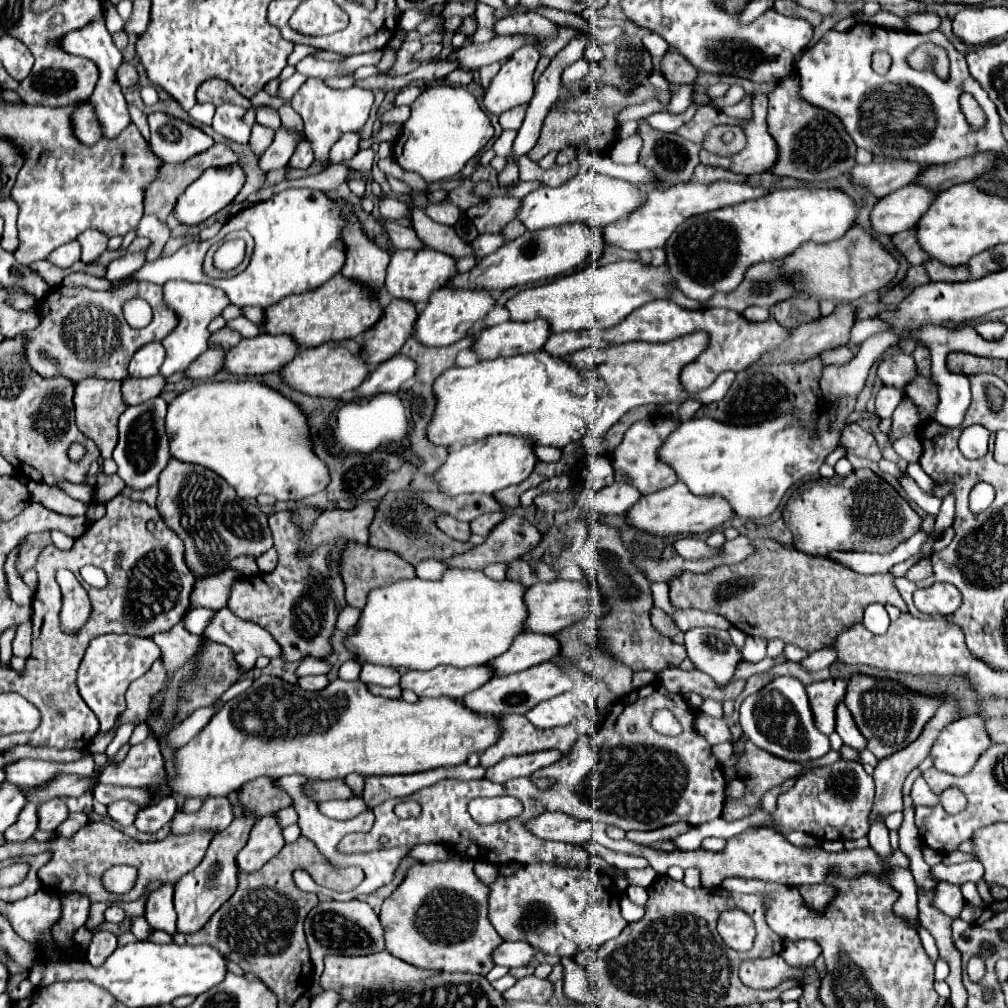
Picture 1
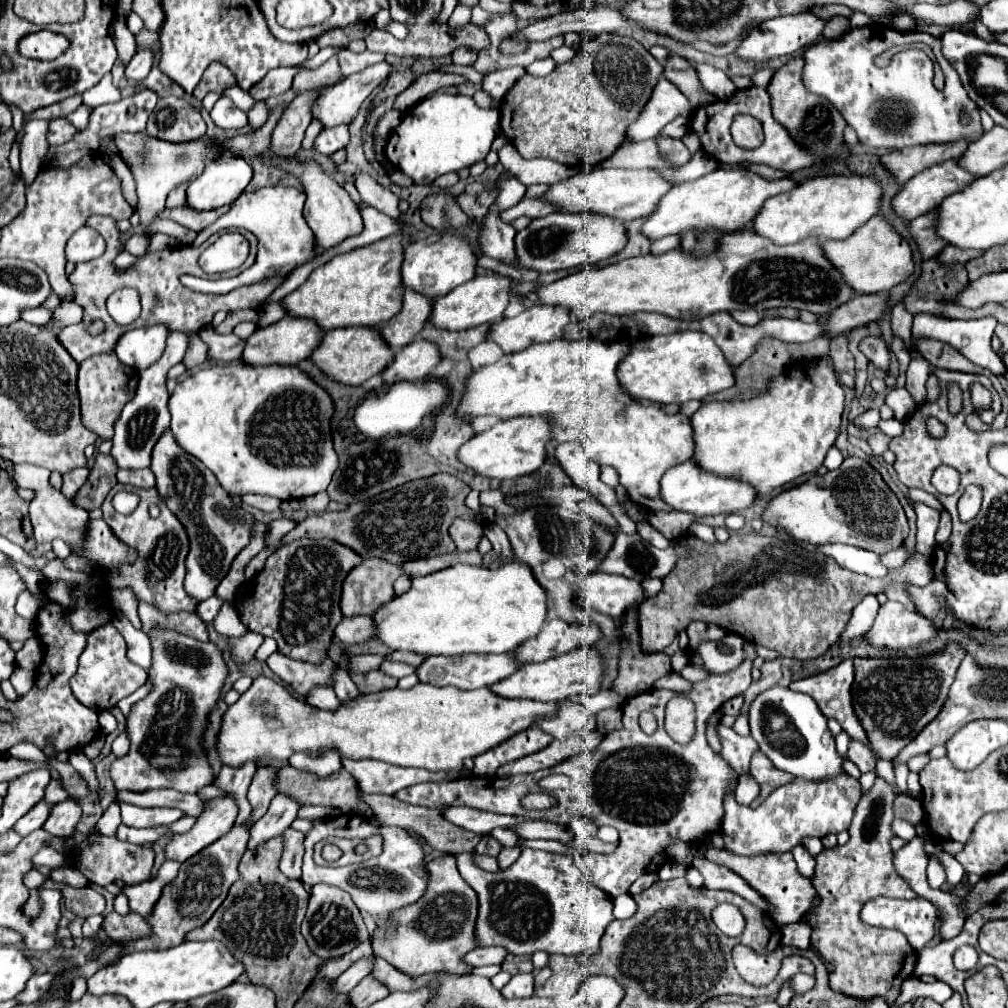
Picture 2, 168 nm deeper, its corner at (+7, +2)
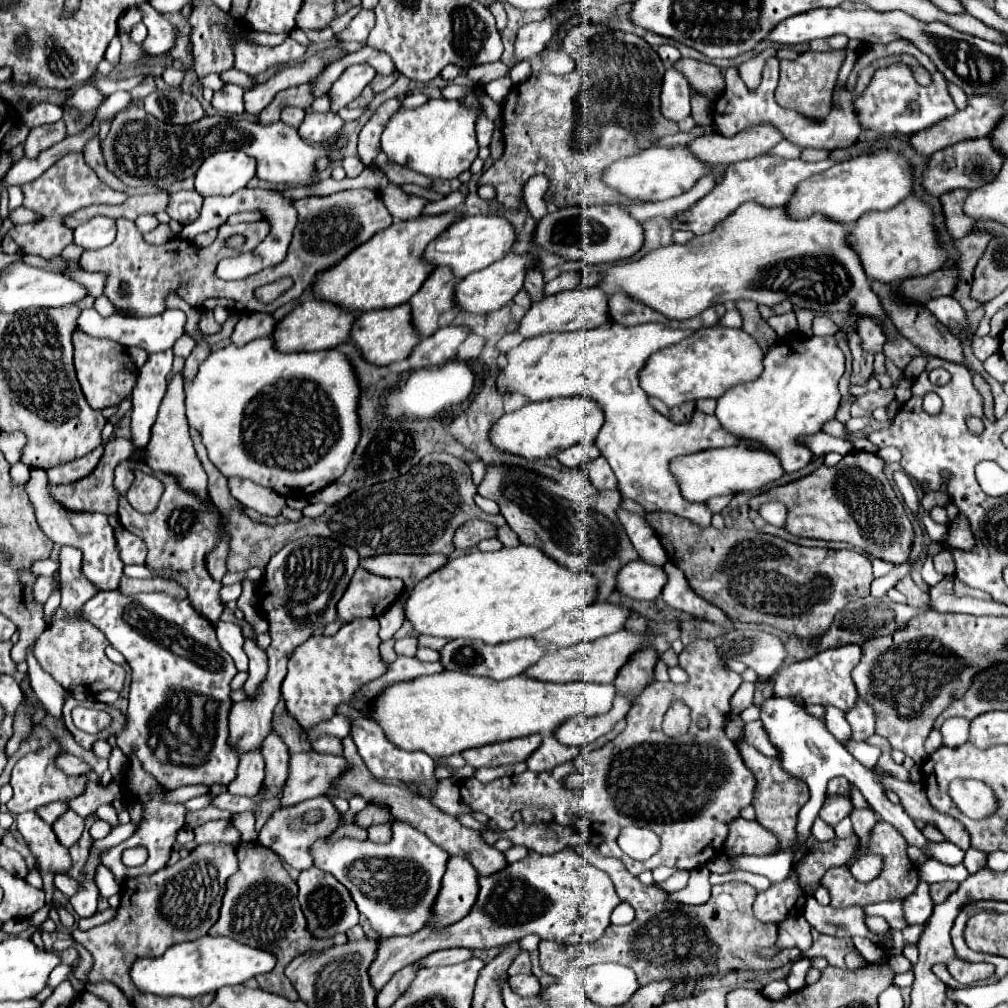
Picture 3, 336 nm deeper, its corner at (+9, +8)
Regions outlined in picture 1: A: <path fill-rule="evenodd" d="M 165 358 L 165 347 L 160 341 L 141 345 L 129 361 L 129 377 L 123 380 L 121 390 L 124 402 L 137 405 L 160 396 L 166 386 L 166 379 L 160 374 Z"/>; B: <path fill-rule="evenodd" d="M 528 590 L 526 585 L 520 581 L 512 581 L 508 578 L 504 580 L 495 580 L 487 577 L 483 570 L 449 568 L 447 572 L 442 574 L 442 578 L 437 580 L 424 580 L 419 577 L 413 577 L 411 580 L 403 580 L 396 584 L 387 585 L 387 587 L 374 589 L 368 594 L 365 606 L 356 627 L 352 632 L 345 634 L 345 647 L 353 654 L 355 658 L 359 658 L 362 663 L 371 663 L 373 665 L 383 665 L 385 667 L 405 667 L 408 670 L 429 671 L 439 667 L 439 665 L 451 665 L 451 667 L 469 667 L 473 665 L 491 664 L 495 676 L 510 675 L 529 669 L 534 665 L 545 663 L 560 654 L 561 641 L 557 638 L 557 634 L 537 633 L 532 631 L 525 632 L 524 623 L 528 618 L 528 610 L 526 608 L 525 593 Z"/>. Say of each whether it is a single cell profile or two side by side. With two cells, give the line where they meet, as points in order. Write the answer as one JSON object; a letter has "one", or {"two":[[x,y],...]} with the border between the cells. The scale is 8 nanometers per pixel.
{"A":{"two":[[159,374],[153,374],[149,377],[129,377]]},"B":{"two":[[524,632],[517,636],[506,650],[488,662]]}}

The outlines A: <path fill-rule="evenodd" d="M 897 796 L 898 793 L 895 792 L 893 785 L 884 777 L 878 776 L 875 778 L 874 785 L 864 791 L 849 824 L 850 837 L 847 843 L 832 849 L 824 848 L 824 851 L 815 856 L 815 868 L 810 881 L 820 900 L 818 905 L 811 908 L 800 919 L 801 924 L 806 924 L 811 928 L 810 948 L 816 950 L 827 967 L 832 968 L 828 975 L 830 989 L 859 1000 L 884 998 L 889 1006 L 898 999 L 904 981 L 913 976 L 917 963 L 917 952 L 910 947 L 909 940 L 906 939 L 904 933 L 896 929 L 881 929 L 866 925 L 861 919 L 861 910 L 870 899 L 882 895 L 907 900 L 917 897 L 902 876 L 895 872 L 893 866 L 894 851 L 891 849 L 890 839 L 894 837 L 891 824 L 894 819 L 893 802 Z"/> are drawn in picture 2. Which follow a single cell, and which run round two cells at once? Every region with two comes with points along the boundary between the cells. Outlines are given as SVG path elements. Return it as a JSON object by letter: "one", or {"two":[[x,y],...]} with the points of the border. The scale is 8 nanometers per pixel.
{"A":"one"}

